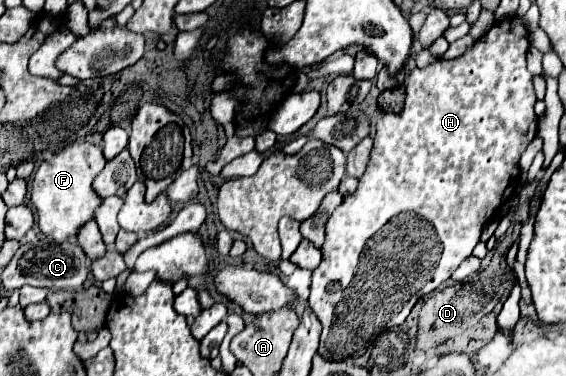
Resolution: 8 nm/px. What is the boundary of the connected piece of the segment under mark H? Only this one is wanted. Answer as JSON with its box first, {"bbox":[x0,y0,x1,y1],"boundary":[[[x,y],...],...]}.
{"bbox":[308,16,538,360],"boundary":[[[514,16],[514,18],[506,18],[502,22],[496,22],[462,56],[458,56],[454,60],[436,62],[436,64],[426,66],[426,68],[414,68],[410,72],[410,76],[406,80],[404,110],[400,114],[386,112],[382,116],[382,120],[376,124],[374,148],[372,148],[372,154],[370,154],[368,168],[366,168],[364,176],[360,178],[358,190],[356,190],[356,194],[344,198],[344,202],[334,210],[334,214],[330,216],[330,220],[326,224],[326,240],[324,240],[324,246],[322,246],[322,262],[312,272],[312,286],[310,286],[310,298],[308,298],[308,306],[312,308],[312,312],[318,316],[318,320],[324,326],[322,336],[320,336],[320,350],[318,350],[318,354],[322,358],[344,360],[344,358],[350,358],[350,356],[362,356],[378,334],[400,326],[408,318],[412,306],[422,296],[434,292],[444,280],[448,280],[452,276],[452,272],[468,256],[472,256],[472,250],[478,244],[482,228],[486,226],[486,222],[496,214],[496,210],[502,204],[506,204],[506,200],[512,196],[512,192],[516,192],[518,180],[520,180],[520,168],[518,168],[520,156],[538,132],[538,118],[534,114],[536,94],[534,94],[534,86],[532,86],[532,74],[526,70],[526,50],[528,48],[530,48],[528,30]]]}

